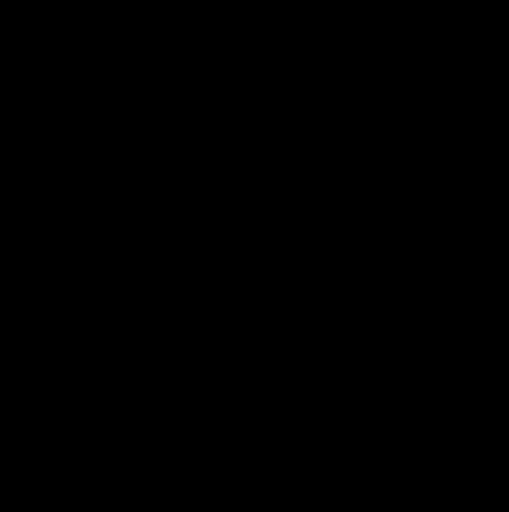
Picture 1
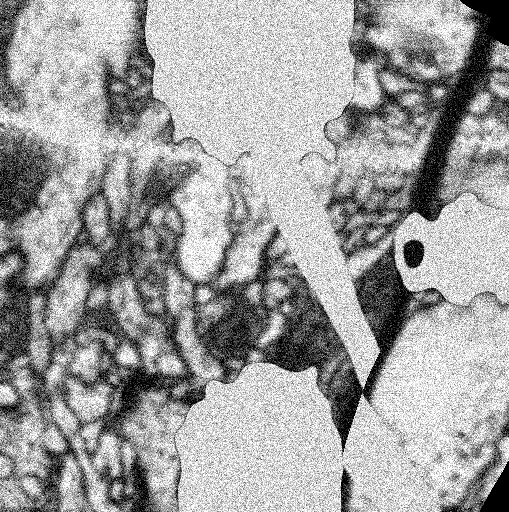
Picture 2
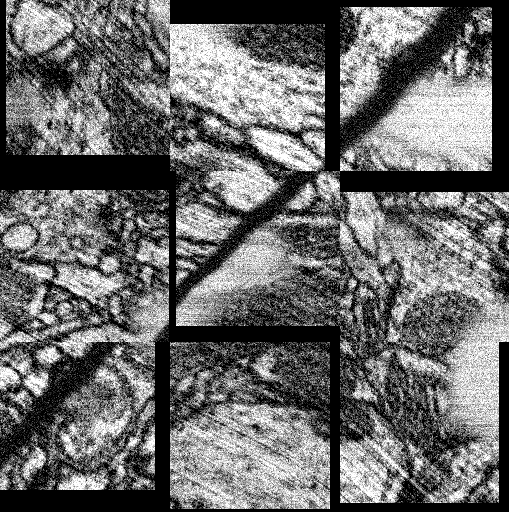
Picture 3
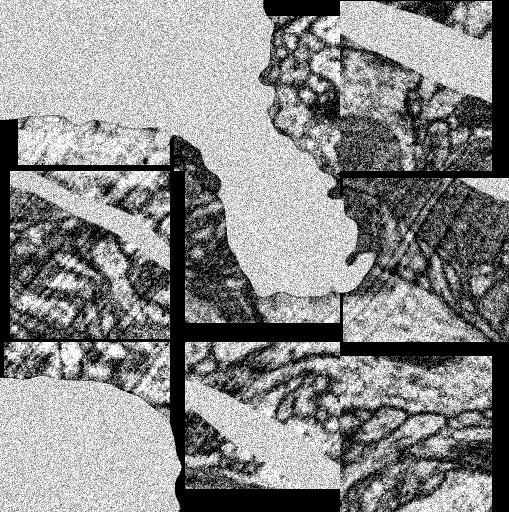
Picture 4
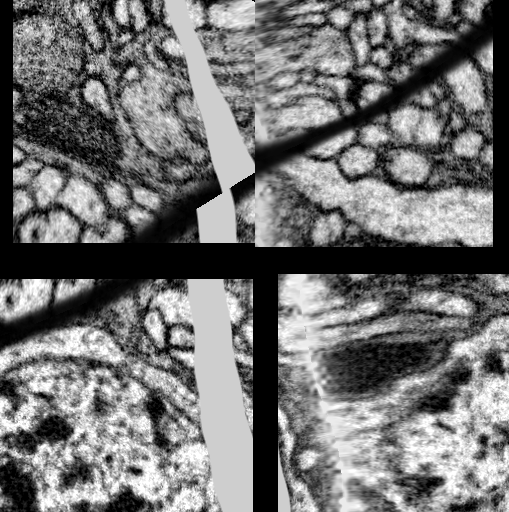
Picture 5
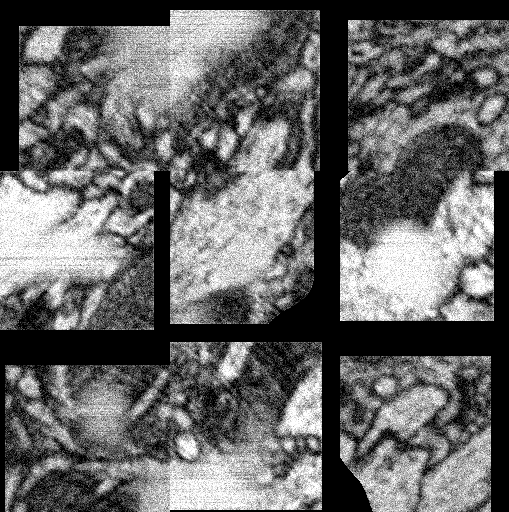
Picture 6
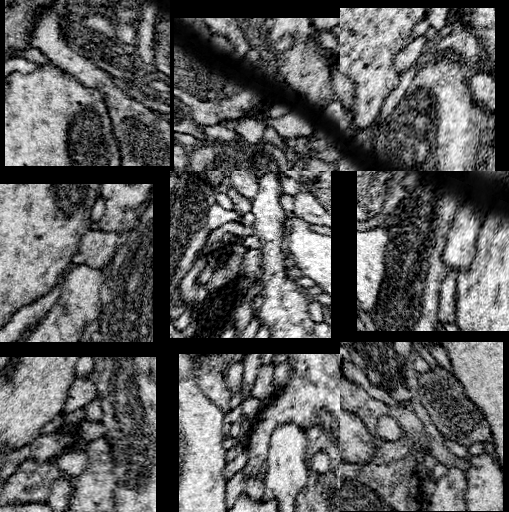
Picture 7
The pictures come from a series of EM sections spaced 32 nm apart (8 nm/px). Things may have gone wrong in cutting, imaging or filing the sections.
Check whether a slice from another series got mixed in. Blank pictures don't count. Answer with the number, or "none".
5

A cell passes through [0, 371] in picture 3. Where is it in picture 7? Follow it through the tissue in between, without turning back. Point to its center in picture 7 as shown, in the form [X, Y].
[60, 490]

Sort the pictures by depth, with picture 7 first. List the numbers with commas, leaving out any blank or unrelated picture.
7, 6, 2, 4, 3

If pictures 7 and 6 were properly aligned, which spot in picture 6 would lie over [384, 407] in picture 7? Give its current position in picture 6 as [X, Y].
[201, 441]

